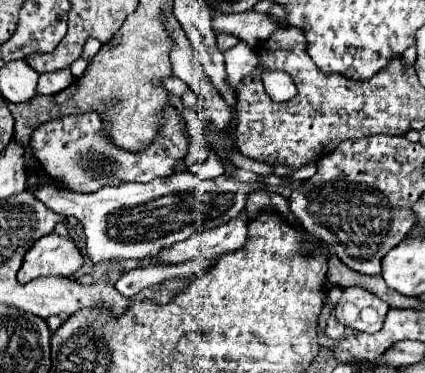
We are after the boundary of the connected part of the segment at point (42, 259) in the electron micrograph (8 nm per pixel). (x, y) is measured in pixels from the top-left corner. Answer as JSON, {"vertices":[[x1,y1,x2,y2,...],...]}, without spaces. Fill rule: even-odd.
{"vertices":[[48,233,40,237,32,249,24,255,22,267,18,271,18,281,26,283,42,275,62,275,68,277,84,265,82,253,70,237,58,233]]}

